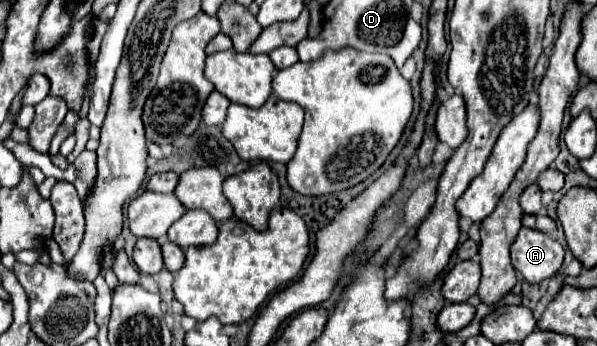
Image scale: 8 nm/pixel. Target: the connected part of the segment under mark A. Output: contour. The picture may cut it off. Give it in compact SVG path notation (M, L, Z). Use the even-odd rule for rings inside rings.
M520 228L512 248L512 266L528 282L538 284L554 276L564 262L564 248L550 234L532 228Z

